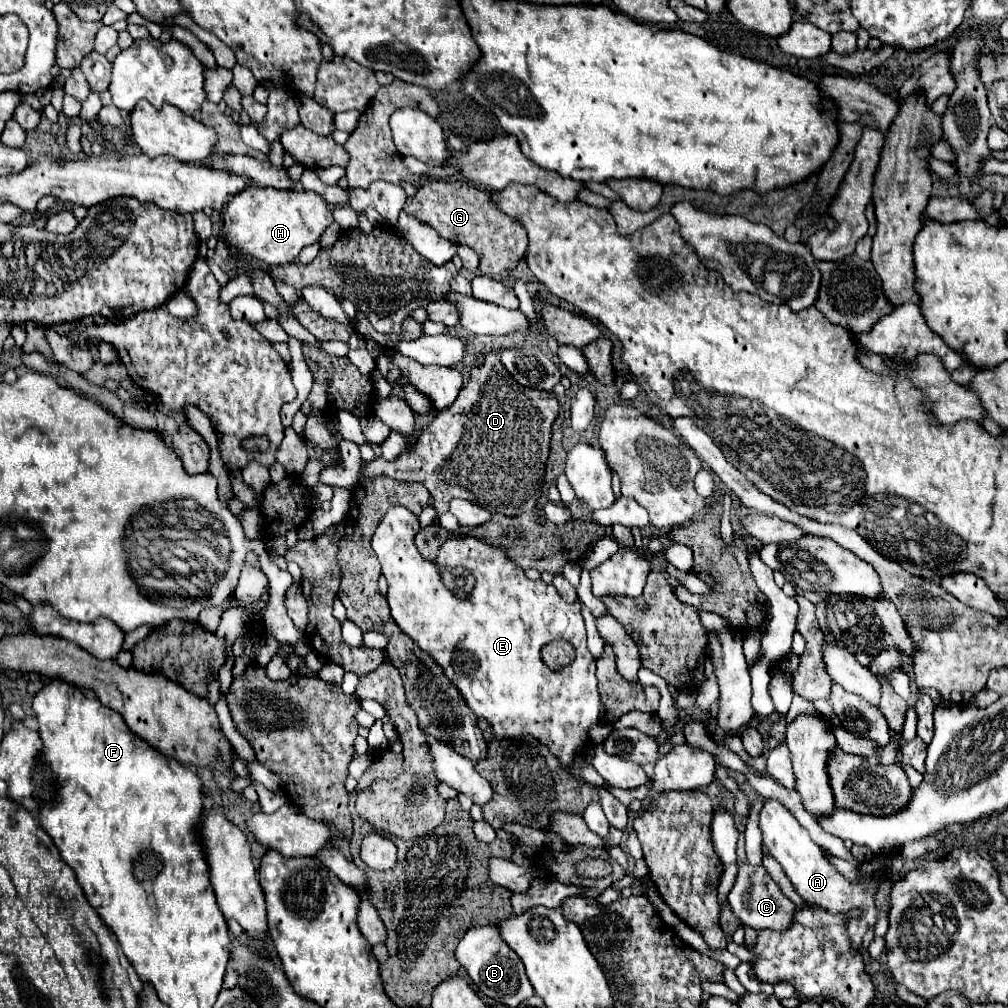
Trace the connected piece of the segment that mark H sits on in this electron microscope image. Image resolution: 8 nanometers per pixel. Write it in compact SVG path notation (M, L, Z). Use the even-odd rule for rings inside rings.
M247 186L227 204L223 212L223 228L229 244L267 266L291 264L305 246L321 240L331 222L333 212L325 198L307 190Z

